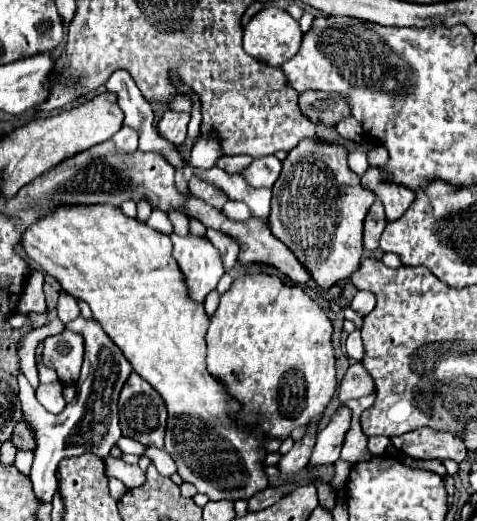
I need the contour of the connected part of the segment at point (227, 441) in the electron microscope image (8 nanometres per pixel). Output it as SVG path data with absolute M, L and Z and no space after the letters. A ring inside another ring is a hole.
M74 206L74 208L54 208L54 212L50 212L50 216L42 216L42 220L34 222L22 236L22 248L24 252L28 254L28 258L32 258L36 264L42 266L42 270L46 274L50 274L52 278L56 278L62 286L62 290L78 300L84 300L92 314L94 314L94 320L102 326L102 330L110 336L110 340L124 352L124 356L128 358L128 362L132 364L134 372L138 372L146 382L152 384L154 390L160 392L160 396L164 398L166 402L166 408L168 408L168 428L166 428L166 450L170 452L170 456L174 458L174 462L178 464L178 474L184 478L184 482L190 482L198 488L198 492L206 494L210 500L222 500L222 498L230 498L230 500L238 500L238 498L244 498L248 500L250 496L254 496L256 492L262 492L268 488L268 478L264 474L264 466L262 466L262 460L266 456L266 452L262 450L262 444L264 444L264 436L258 428L254 428L254 432L242 432L234 420L228 416L228 412L234 412L234 400L224 392L224 386L220 380L216 380L214 376L208 374L206 370L206 328L210 324L206 312L204 312L204 306L202 304L196 304L194 300L190 300L188 296L188 288L184 284L184 278L182 278L182 272L178 270L178 264L176 260L172 258L172 242L168 236L148 228L146 224L134 220L134 218L128 218L122 214L120 208L116 206Z

